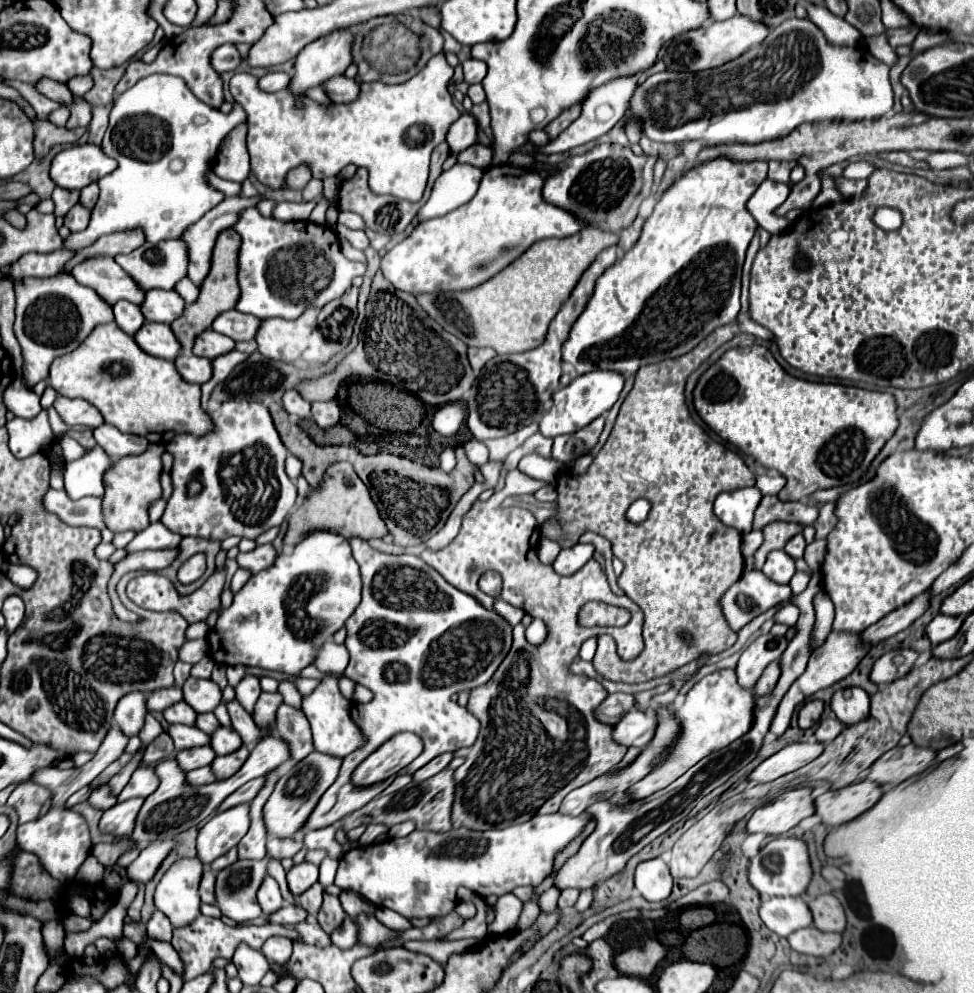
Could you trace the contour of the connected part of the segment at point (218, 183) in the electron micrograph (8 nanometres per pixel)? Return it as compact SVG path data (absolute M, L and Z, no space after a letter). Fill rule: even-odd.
M212 171L208 173L208 181L214 189L218 189L220 193L224 193L226 197L234 197L240 193L240 183L234 183L234 181L226 181L226 179L220 179L218 175L214 175Z

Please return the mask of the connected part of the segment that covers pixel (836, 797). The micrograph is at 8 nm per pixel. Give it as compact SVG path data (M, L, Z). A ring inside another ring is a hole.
M874 781L852 783L842 789L828 791L816 799L816 815L828 827L844 825L868 809L872 809L884 795L882 785Z

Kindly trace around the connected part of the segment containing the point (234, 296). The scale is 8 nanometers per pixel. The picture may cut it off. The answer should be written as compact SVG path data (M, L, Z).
M224 229L218 235L218 241L216 241L214 253L212 253L210 273L206 275L206 281L202 281L202 285L200 285L198 301L186 305L182 317L178 317L174 323L170 323L174 335L180 343L180 353L192 353L194 337L200 335L204 329L208 329L216 315L220 315L228 309L234 309L234 305L238 301L238 291L240 291L238 289L238 247L240 247L240 237L234 229Z

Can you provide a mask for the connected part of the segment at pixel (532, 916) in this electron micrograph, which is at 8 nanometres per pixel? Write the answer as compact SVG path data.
M528 905L524 911L522 911L522 915L520 915L520 921L518 921L518 931L520 929L530 929L530 925L534 925L534 921L538 919L538 911L540 911L540 907L538 905Z

